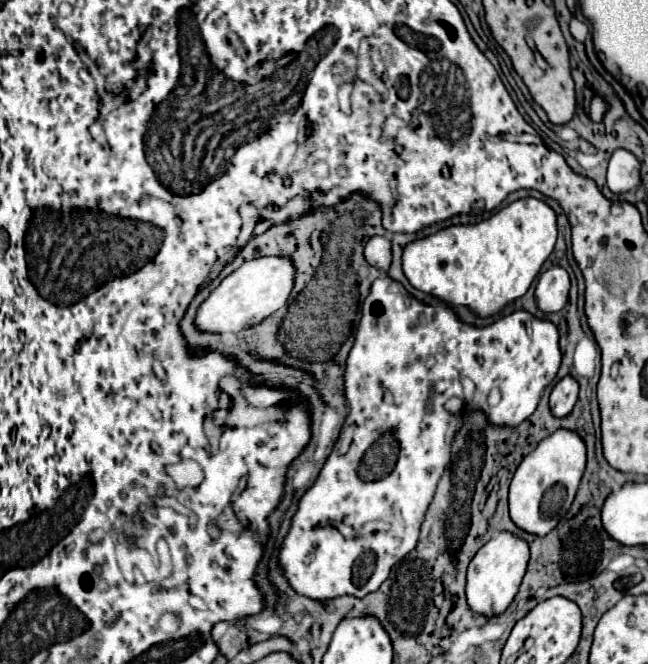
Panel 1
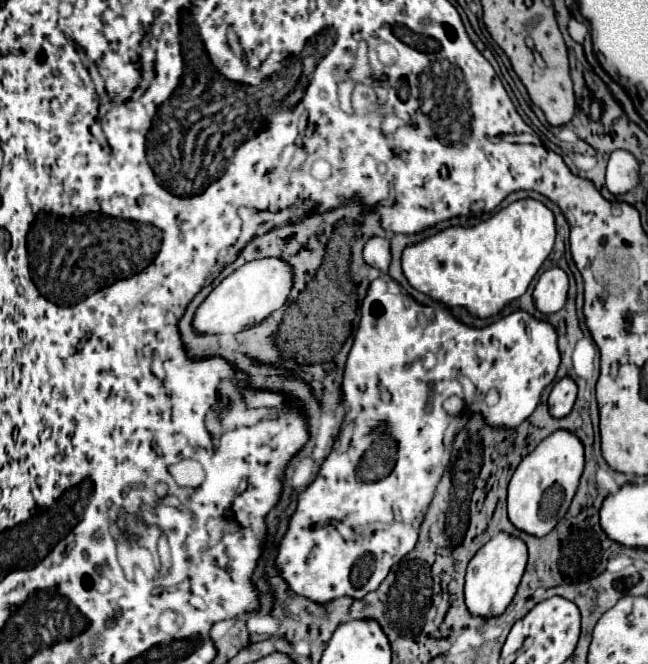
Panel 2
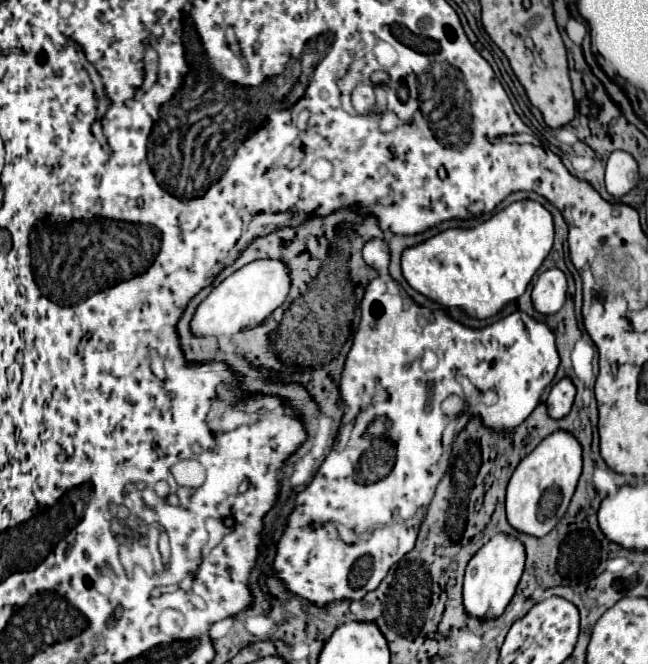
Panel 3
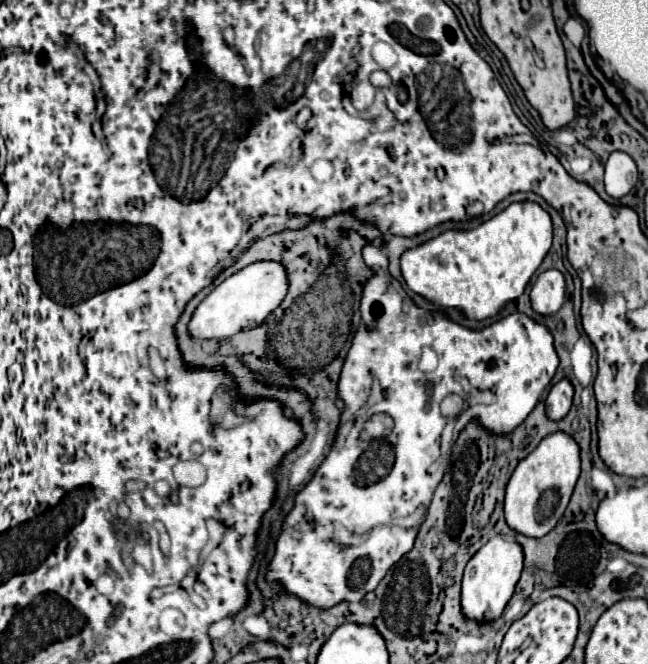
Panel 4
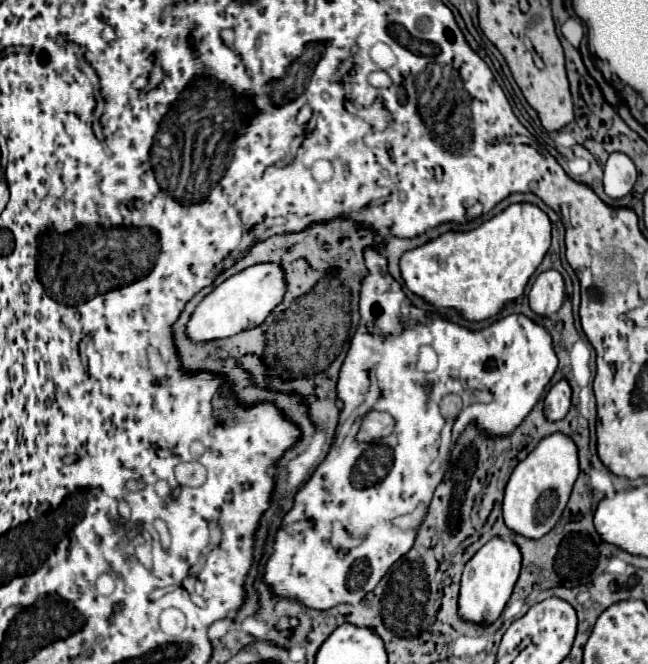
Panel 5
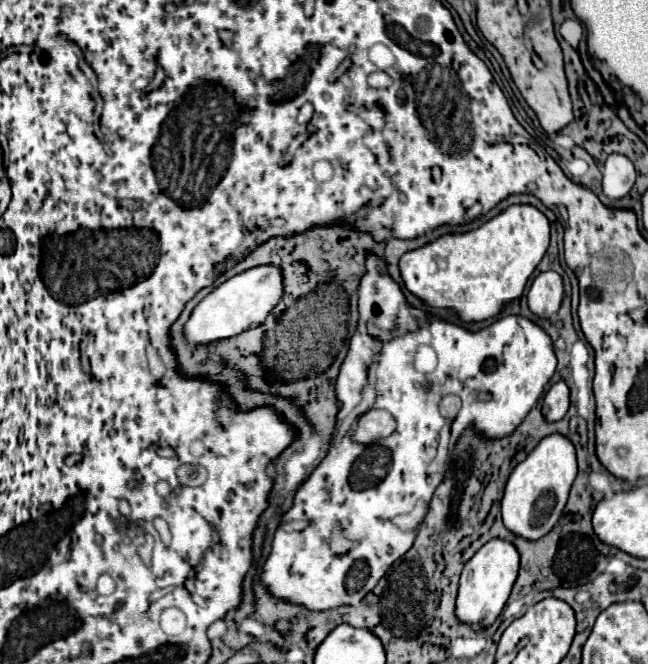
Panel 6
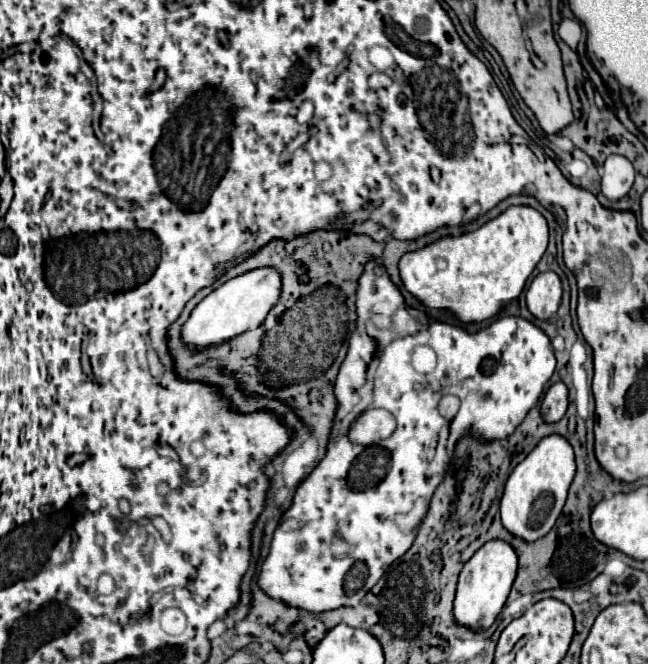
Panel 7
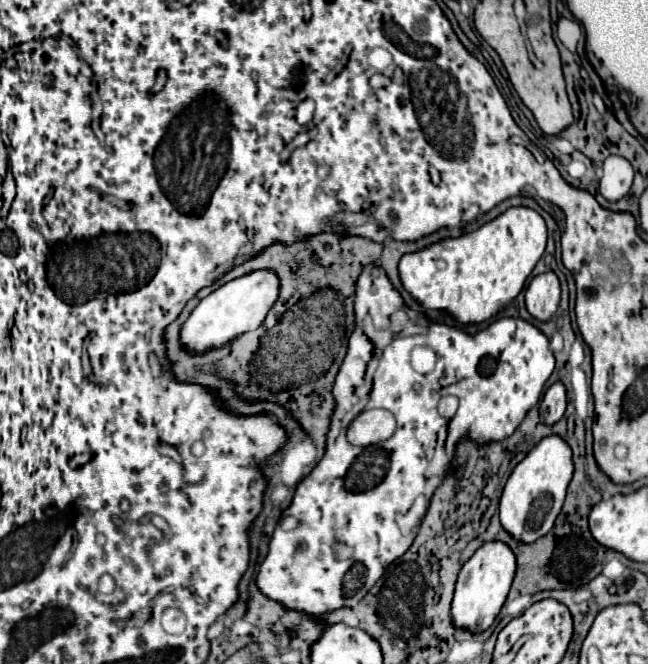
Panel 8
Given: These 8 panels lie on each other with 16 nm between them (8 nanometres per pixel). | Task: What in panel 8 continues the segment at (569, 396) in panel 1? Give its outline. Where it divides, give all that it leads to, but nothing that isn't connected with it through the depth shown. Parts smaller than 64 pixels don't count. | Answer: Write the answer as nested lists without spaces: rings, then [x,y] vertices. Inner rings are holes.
[[[562,382],[552,384],[540,404],[540,418],[544,424],[554,424],[558,422],[568,406],[568,398],[566,398],[566,386]]]

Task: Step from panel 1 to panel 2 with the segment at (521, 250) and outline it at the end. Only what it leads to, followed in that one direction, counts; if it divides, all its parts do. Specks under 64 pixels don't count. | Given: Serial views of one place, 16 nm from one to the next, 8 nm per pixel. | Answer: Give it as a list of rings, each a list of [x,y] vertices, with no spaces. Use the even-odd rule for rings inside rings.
[[[524,198],[512,202],[510,206],[502,208],[492,218],[476,226],[450,226],[430,238],[406,246],[402,254],[402,270],[412,288],[440,300],[446,306],[464,306],[474,316],[488,318],[498,314],[508,302],[520,298],[528,290],[540,266],[550,256],[554,242],[556,242],[554,212],[540,200]]]

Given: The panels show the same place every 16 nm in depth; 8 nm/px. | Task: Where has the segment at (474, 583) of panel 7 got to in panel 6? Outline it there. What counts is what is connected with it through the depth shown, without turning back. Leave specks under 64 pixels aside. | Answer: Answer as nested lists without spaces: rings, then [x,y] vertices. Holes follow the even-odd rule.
[[[492,538],[486,542],[464,566],[460,576],[456,616],[474,626],[490,626],[502,612],[506,600],[510,598],[512,586],[520,572],[520,552],[518,548],[502,538]]]

